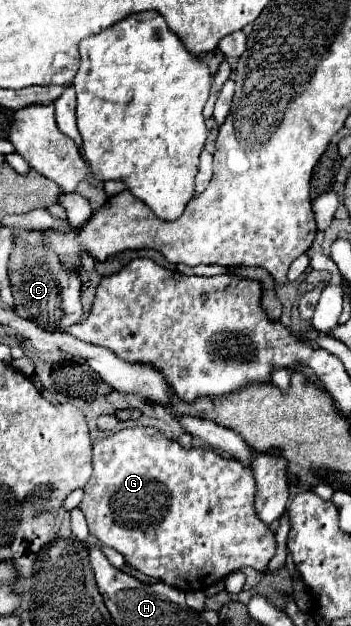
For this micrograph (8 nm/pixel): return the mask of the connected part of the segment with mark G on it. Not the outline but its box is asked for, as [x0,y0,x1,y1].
[79,427,277,591]

